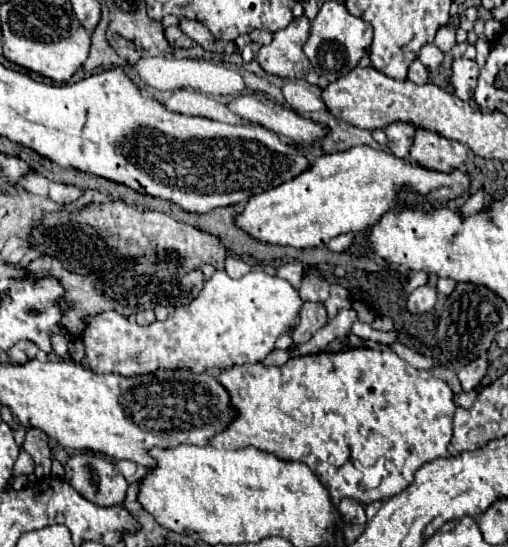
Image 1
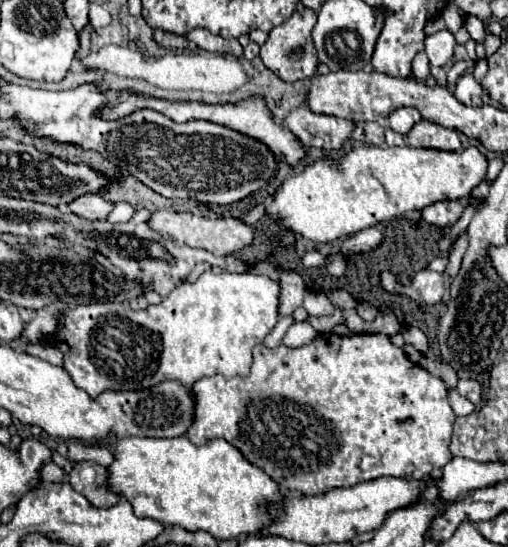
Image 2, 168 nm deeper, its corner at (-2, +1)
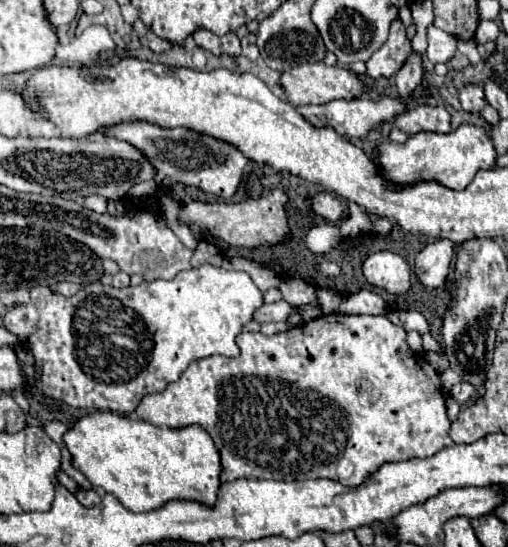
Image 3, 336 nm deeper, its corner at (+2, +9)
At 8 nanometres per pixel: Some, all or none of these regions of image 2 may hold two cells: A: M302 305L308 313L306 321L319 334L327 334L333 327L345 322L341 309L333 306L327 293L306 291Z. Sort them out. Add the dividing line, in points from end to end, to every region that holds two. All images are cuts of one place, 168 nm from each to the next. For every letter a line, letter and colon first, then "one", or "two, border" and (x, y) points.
A: two, border (335, 307), (330, 315), (308, 315)

